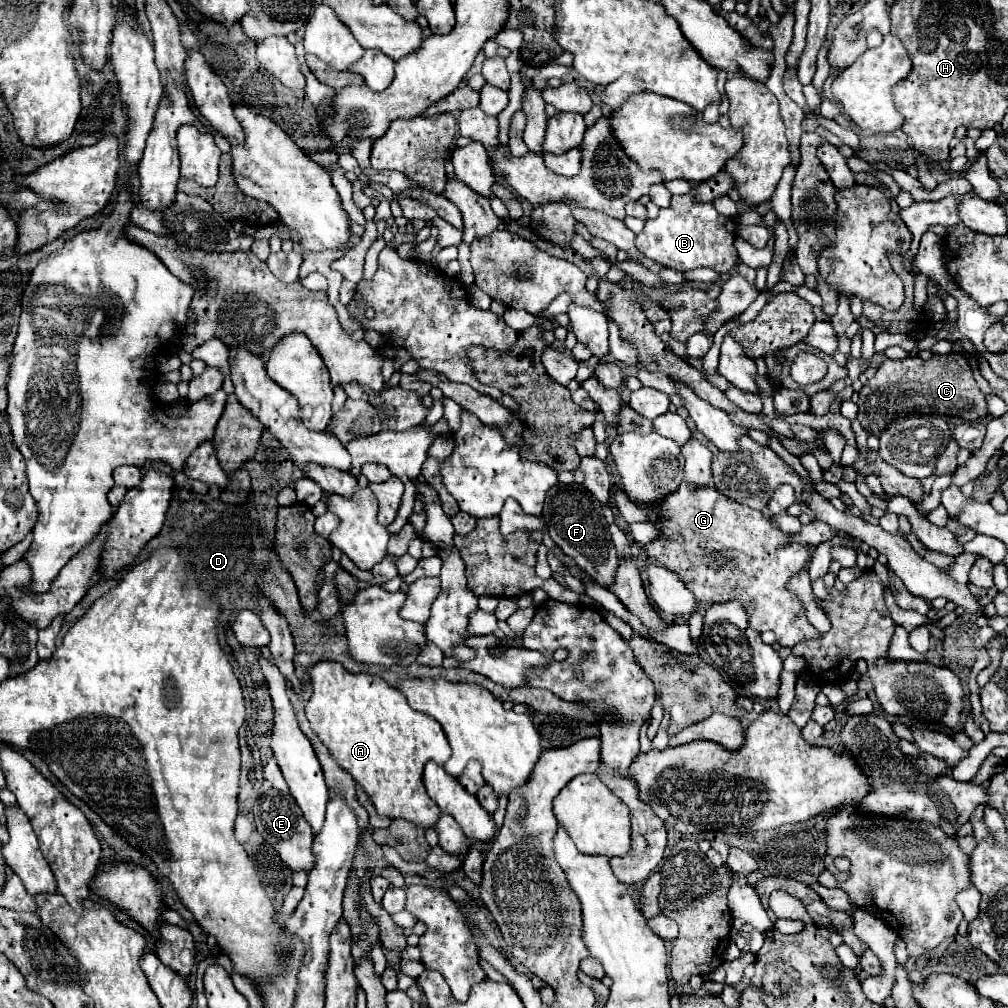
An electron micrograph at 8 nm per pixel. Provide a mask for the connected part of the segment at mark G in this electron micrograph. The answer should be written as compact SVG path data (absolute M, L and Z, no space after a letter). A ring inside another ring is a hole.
M681 482L679 488L651 506L641 506L651 510L657 520L653 522L661 530L659 538L645 546L647 556L657 564L675 570L687 584L693 588L693 594L705 604L723 604L737 600L749 614L749 628L757 632L771 630L777 636L781 646L795 646L801 640L811 640L821 636L807 620L803 602L797 594L787 590L787 582L799 572L809 568L813 552L817 546L807 542L797 542L791 532L783 532L769 516L759 510L753 510L745 504L729 500L713 486L689 486Z

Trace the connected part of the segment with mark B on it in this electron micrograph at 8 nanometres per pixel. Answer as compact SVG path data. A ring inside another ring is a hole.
M691 186L687 194L673 196L671 206L661 208L657 218L647 220L643 232L637 234L637 250L651 260L657 260L659 264L679 272L689 272L705 266L727 274L737 264L737 250L733 246L737 224L733 218L719 214L711 202L697 202L695 194L697 186Z

